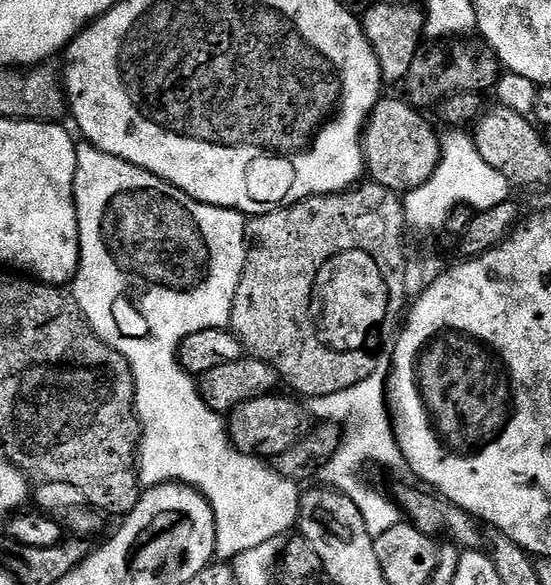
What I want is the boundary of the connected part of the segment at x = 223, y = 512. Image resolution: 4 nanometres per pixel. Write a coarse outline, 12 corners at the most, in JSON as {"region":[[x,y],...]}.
{"region":[[76,145],[70,294],[136,382],[145,488],[184,483],[220,561],[301,488],[180,364],[227,328],[246,219]]}

